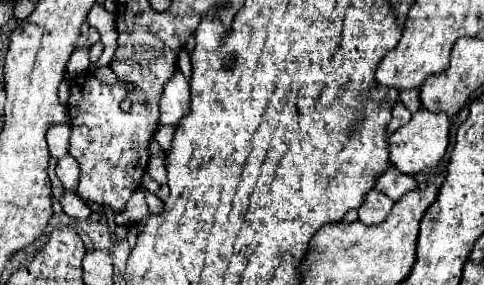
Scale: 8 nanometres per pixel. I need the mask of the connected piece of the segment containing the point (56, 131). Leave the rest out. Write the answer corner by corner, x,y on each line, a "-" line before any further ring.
51,123
49,131
47,131
47,145
49,145
49,153
57,159
67,155
67,147
69,147
69,135
71,135
71,127
67,123

